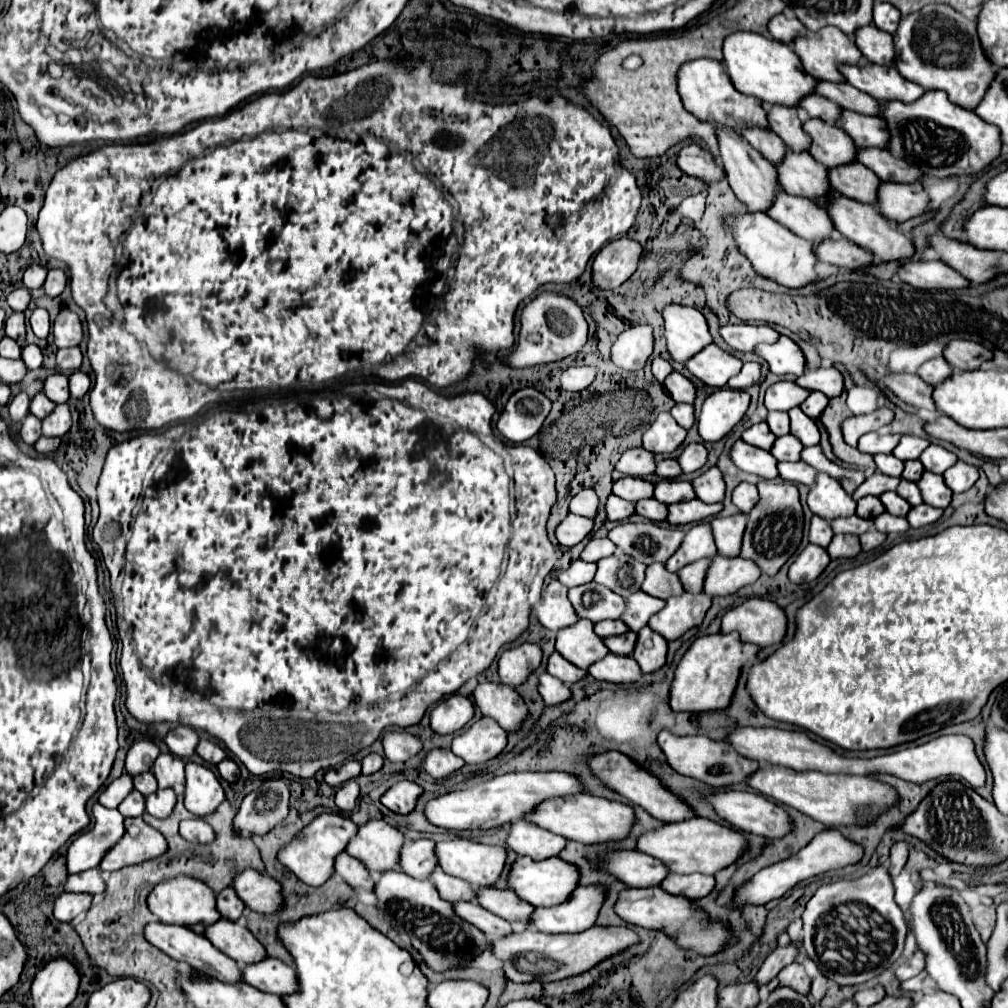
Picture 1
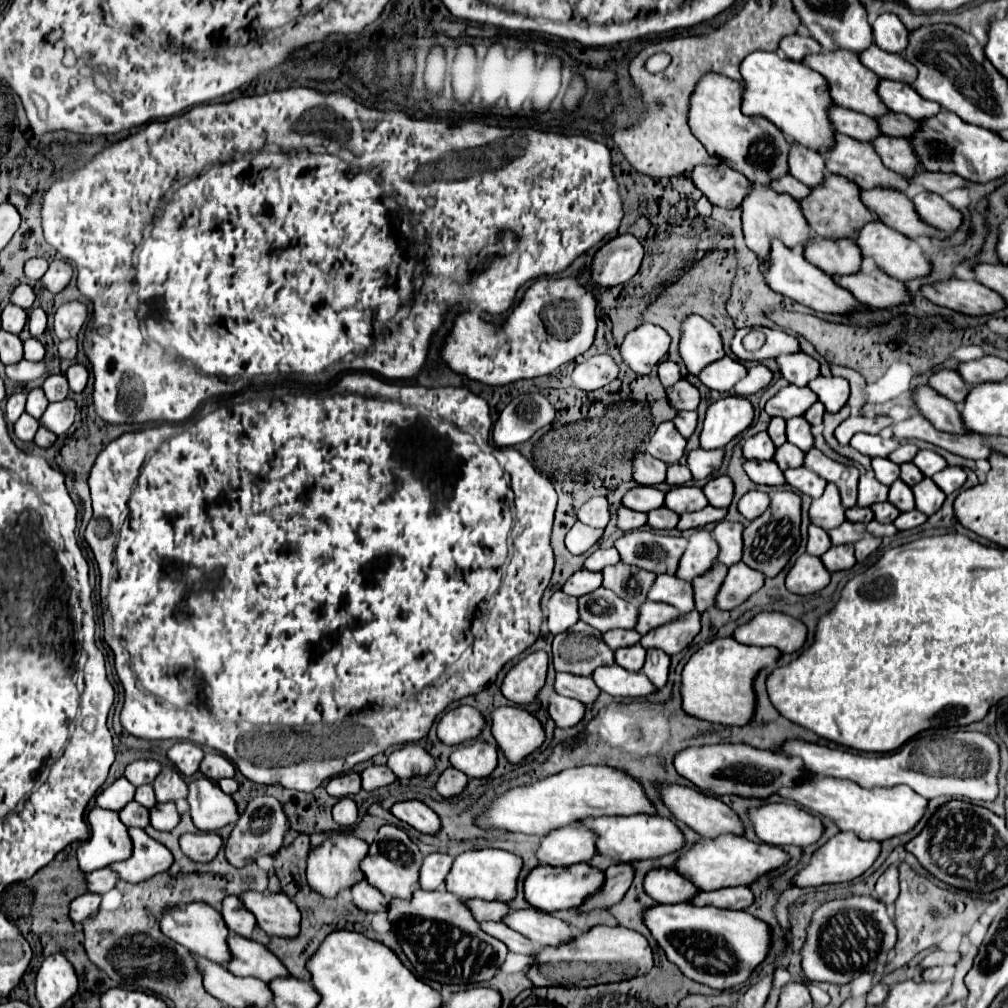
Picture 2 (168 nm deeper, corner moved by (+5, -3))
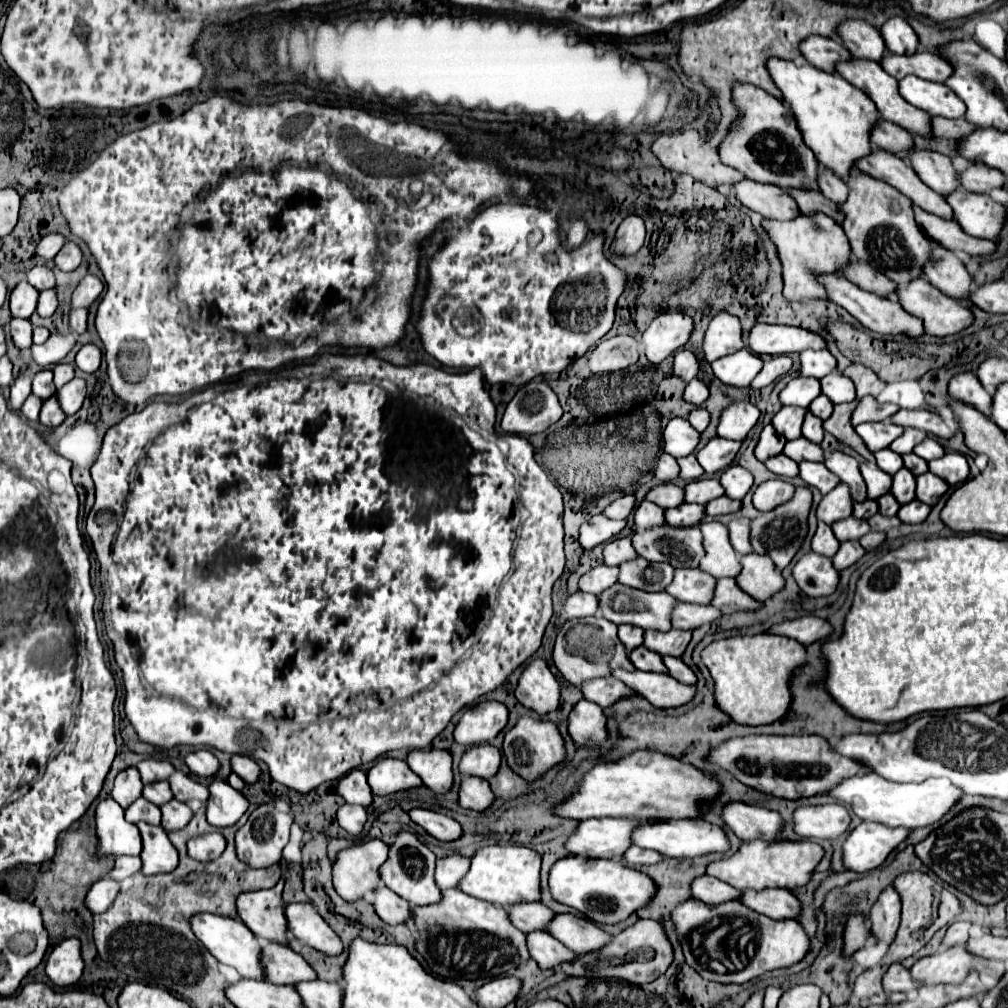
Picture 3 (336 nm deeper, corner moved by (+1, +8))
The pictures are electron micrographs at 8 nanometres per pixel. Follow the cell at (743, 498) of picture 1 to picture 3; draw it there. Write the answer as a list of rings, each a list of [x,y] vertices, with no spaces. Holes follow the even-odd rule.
[[[774,479],[774,481],[764,481],[756,487],[754,495],[752,495],[752,503],[758,511],[770,511],[774,509],[778,503],[784,503],[792,497],[794,493],[794,485],[782,479]]]

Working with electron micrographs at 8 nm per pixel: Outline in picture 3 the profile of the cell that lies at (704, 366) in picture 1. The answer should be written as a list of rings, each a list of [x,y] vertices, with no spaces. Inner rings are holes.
[[[740,349],[740,351],[720,357],[712,363],[714,375],[722,383],[734,385],[734,387],[748,387],[760,369],[762,369],[762,359],[754,353],[750,353],[748,349]]]

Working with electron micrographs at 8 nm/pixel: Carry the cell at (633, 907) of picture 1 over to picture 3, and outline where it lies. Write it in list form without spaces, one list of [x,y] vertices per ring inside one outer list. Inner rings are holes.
[[[686,899],[670,911],[670,919],[676,927],[686,963],[708,981],[746,983],[766,971],[790,967],[800,961],[810,947],[798,921],[770,919],[736,901],[706,905],[698,899]]]

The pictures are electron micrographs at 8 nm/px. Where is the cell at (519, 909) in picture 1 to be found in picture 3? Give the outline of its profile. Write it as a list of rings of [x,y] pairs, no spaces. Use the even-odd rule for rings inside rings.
[[[556,913],[554,919],[546,923],[546,931],[574,953],[594,951],[606,945],[610,939],[610,935],[604,933],[596,923],[570,913]]]

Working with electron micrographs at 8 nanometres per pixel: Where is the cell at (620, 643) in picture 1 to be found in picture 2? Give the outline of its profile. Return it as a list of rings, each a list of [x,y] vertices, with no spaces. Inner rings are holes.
[[[630,646],[628,650],[616,650],[616,664],[626,668],[628,672],[640,672],[644,666],[644,658],[646,658],[646,650],[642,650],[642,646]]]

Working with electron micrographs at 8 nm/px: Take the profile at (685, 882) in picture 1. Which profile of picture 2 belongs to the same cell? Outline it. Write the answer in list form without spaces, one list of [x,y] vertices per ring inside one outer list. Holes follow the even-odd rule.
[[[746,886],[722,888],[722,890],[714,890],[714,892],[700,892],[694,898],[694,904],[716,906],[716,908],[726,908],[726,910],[746,910],[754,904],[754,894]]]

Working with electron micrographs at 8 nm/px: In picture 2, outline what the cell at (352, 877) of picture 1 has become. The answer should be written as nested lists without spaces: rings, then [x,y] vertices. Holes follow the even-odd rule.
[[[366,880],[358,882],[358,886],[352,886],[352,896],[354,896],[354,904],[364,912],[386,912],[388,910],[386,896],[382,896],[382,892],[378,892]]]

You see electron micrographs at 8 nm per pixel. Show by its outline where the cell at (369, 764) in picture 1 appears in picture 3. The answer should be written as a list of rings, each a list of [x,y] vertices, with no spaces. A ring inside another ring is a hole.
[[[384,757],[376,761],[376,765],[368,771],[368,783],[372,787],[372,793],[390,795],[402,789],[420,787],[422,779],[414,775],[404,761]]]

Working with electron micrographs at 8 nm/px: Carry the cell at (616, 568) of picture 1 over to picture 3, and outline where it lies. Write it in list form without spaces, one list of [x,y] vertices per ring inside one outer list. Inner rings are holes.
[[[636,557],[620,565],[618,583],[642,591],[664,591],[664,587],[672,581],[672,573],[674,567],[670,563],[650,563]]]

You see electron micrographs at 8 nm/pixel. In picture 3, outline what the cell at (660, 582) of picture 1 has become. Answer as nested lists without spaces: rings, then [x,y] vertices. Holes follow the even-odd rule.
[[[676,569],[674,579],[666,591],[680,601],[708,605],[714,593],[714,585],[716,579],[700,569]]]

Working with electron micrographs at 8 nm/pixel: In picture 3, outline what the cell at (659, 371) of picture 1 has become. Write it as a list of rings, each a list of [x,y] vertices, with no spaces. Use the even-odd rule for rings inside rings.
[[[680,349],[674,353],[674,375],[678,375],[682,381],[694,379],[698,373],[698,361],[692,351]]]

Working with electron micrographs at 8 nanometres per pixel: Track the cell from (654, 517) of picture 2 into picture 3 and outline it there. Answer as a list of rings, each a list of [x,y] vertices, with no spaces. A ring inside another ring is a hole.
[[[682,503],[678,507],[664,509],[664,519],[672,527],[690,527],[704,519],[704,507],[696,503]]]

